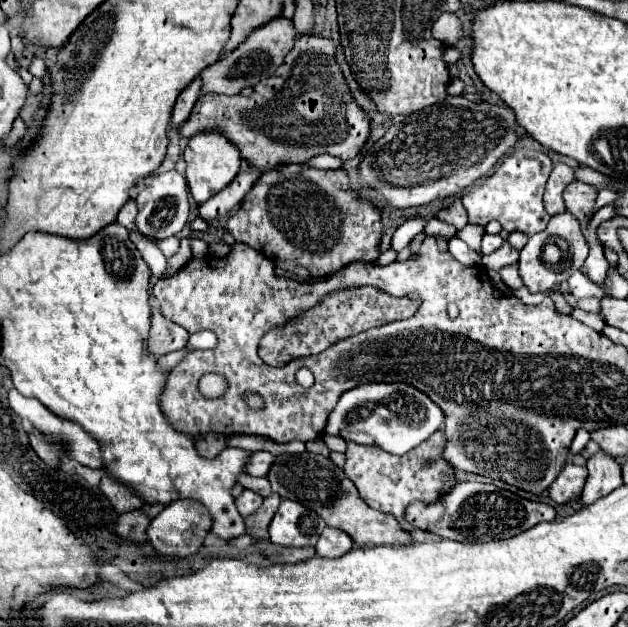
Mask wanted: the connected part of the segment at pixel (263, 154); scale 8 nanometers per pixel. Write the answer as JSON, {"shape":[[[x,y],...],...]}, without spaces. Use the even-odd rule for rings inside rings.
{"shape":[[[302,35],[294,49],[286,55],[284,65],[276,69],[276,75],[254,85],[250,97],[244,95],[200,95],[192,109],[192,115],[182,123],[178,133],[192,137],[200,131],[218,127],[242,153],[252,169],[274,169],[286,163],[306,163],[310,157],[328,153],[340,159],[352,159],[360,153],[370,137],[370,117],[356,103],[352,91],[346,85],[342,69],[336,63],[336,45],[318,35]]]}

